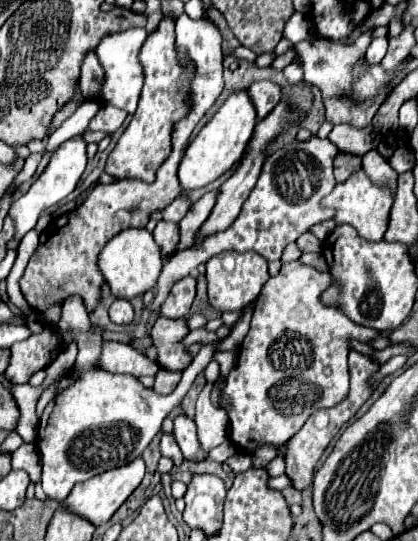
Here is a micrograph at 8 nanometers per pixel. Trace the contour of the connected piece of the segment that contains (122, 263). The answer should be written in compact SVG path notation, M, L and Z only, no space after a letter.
M126 228L118 236L114 236L98 256L98 268L116 298L132 300L138 294L154 290L156 280L162 270L160 248L156 246L152 234L146 228Z

